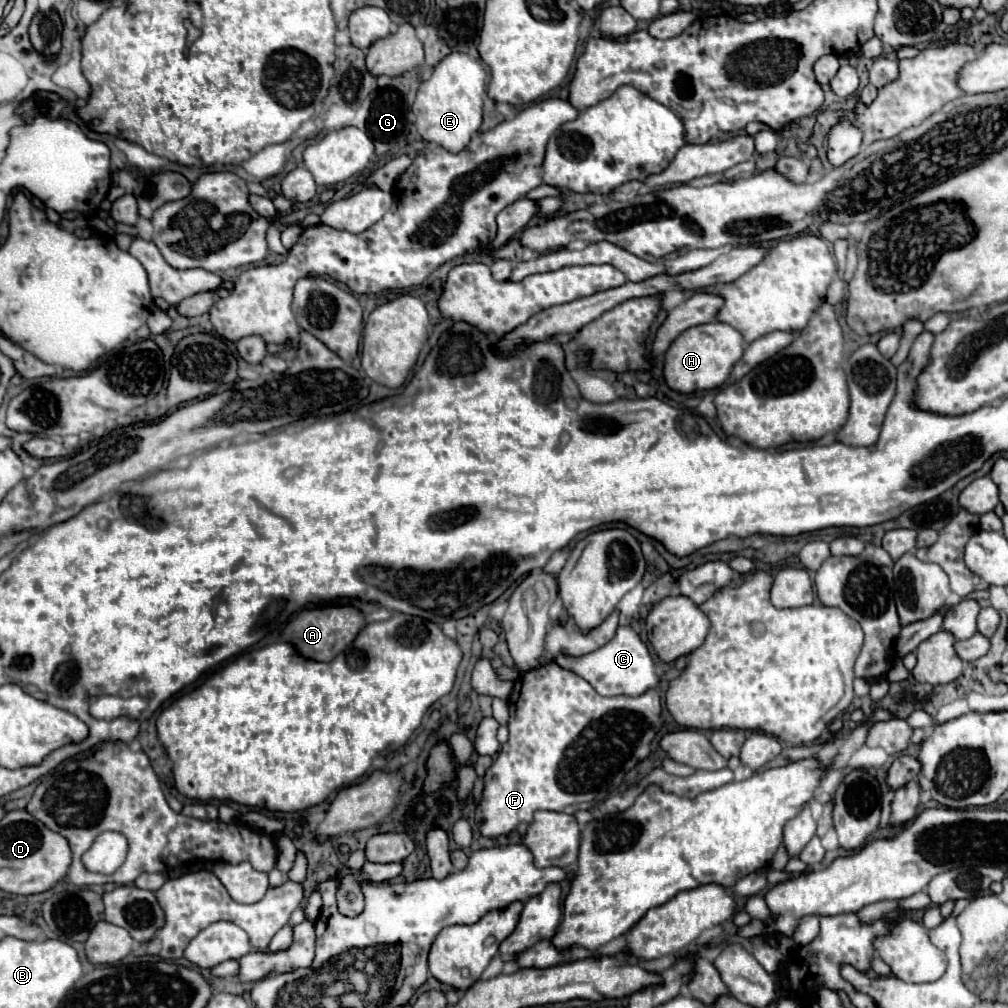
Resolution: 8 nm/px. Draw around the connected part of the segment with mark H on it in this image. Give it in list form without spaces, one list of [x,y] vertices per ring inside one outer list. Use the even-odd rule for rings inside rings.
[[[712,321],[706,325],[696,325],[686,329],[666,351],[664,379],[668,387],[678,393],[716,389],[728,379],[732,365],[742,357],[742,353],[744,353],[744,339],[728,323]]]

